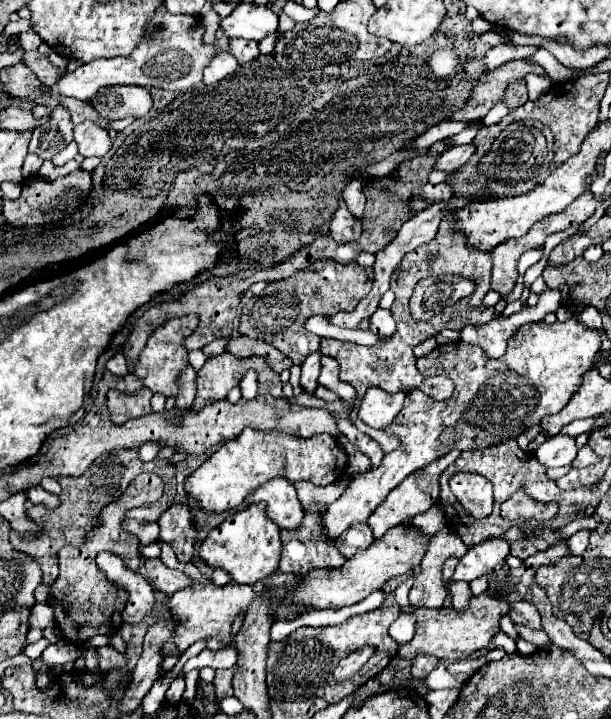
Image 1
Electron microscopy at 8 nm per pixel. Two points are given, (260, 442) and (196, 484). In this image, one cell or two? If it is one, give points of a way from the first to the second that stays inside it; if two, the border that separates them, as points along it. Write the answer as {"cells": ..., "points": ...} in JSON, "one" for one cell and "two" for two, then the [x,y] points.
{"cells":"one","points":[[255,440]]}

